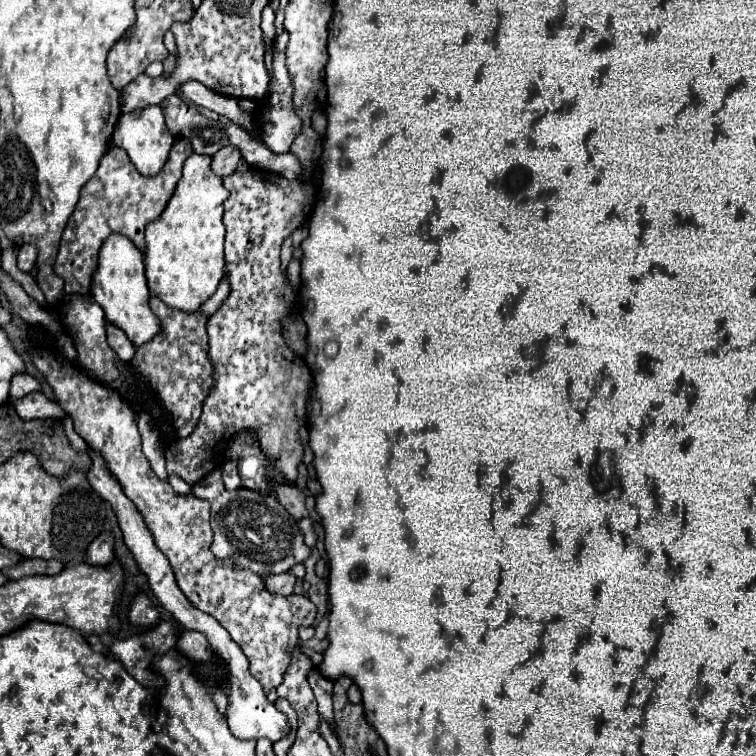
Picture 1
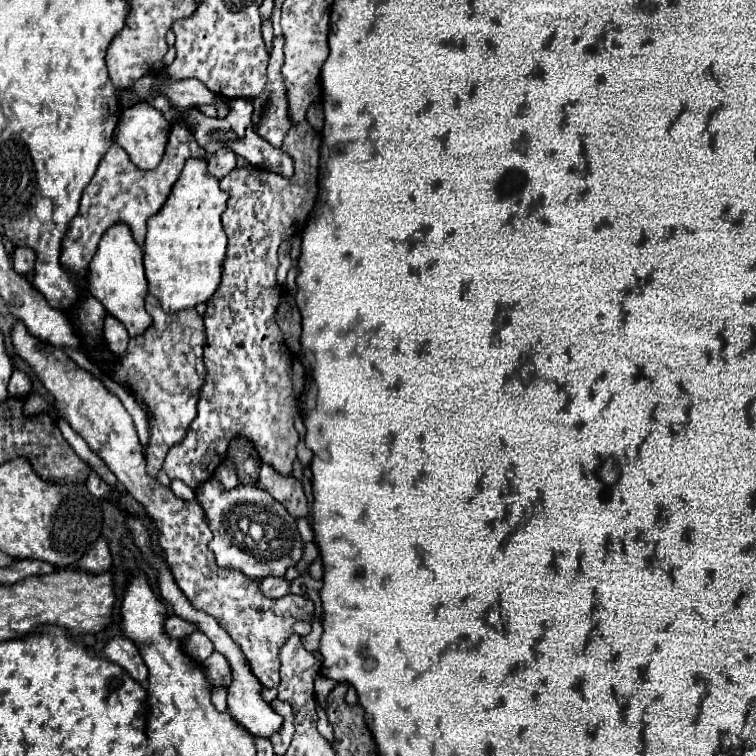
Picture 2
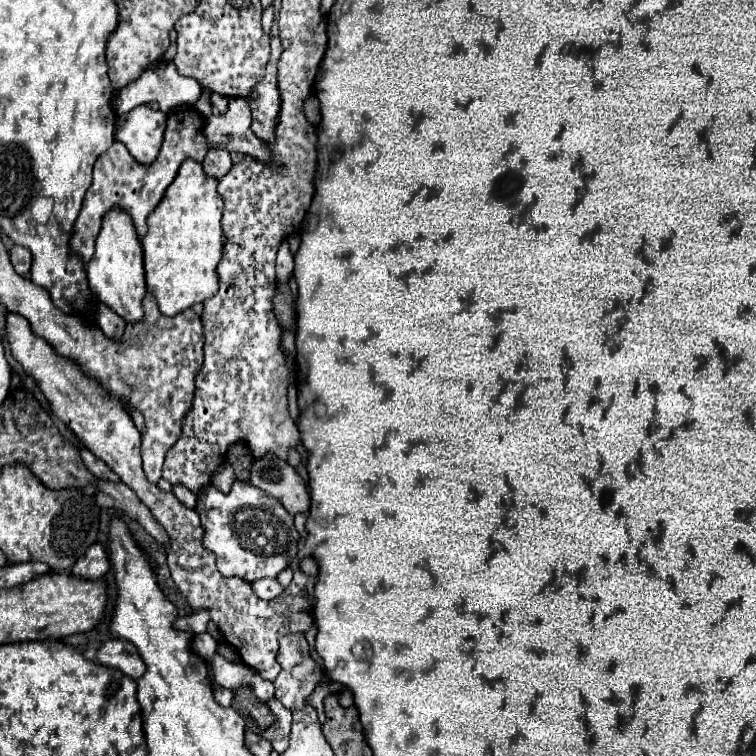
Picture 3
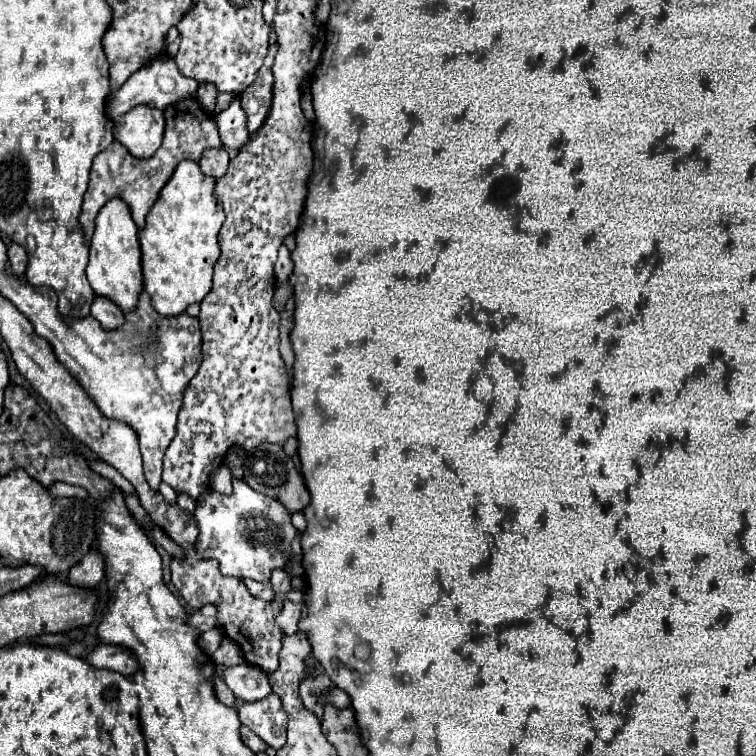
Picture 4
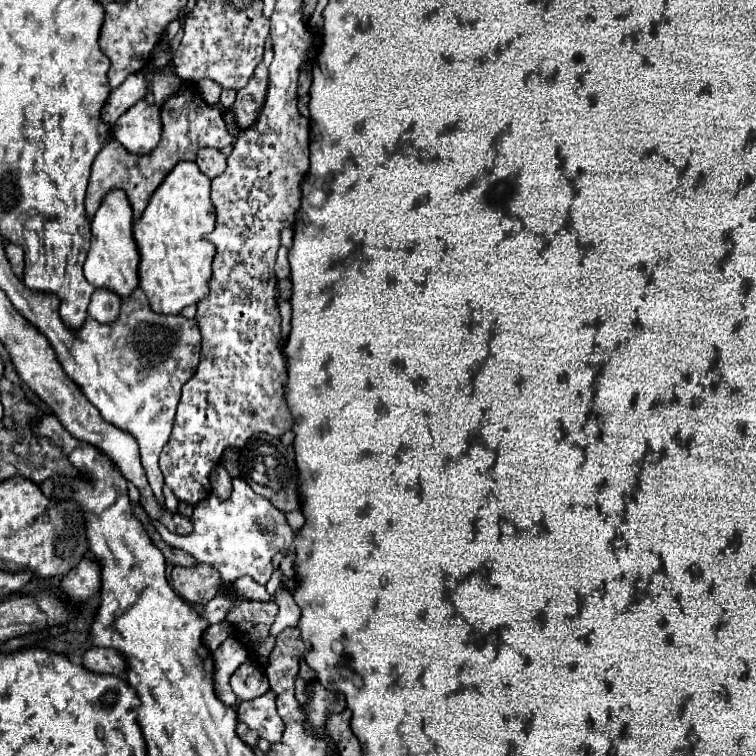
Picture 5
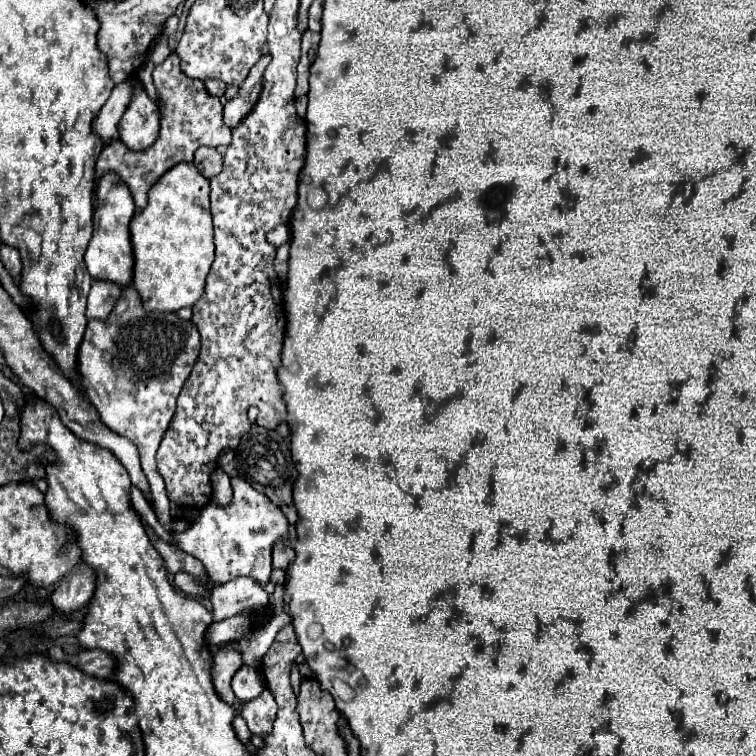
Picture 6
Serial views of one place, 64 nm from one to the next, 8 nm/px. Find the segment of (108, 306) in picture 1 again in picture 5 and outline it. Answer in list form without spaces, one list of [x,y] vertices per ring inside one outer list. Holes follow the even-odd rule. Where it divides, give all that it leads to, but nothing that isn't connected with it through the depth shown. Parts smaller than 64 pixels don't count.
[[[116,188],[102,198],[92,218],[92,242],[84,264],[86,280],[96,288],[112,288],[118,296],[128,296],[138,286],[138,248],[132,236],[132,206],[128,196]]]

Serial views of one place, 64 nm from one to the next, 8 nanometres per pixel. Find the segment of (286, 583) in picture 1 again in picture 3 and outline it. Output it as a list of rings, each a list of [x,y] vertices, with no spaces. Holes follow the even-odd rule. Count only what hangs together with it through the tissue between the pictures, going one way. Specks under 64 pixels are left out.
[[[264,578],[264,580],[258,580],[258,582],[252,582],[250,584],[254,594],[262,600],[272,600],[276,596],[280,596],[284,592],[284,588],[276,582],[276,578]]]

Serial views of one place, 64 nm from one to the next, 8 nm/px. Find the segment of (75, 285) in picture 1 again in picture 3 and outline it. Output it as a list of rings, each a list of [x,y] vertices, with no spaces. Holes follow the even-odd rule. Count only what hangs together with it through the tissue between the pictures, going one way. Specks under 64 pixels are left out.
[[[178,106],[178,108],[172,108],[168,112],[168,128],[164,132],[164,144],[162,144],[158,158],[150,166],[136,162],[122,142],[114,142],[94,164],[94,178],[92,178],[92,184],[90,184],[86,196],[84,196],[84,204],[82,204],[82,210],[80,210],[80,216],[76,220],[76,228],[72,234],[74,236],[72,238],[72,250],[76,254],[80,254],[82,260],[86,260],[86,262],[92,258],[94,240],[100,232],[102,216],[112,206],[120,206],[124,212],[130,214],[130,218],[136,226],[138,238],[142,238],[146,234],[148,214],[162,200],[164,190],[174,180],[180,164],[186,158],[202,162],[208,148],[210,146],[208,146],[208,138],[204,134],[204,118],[194,106]]]

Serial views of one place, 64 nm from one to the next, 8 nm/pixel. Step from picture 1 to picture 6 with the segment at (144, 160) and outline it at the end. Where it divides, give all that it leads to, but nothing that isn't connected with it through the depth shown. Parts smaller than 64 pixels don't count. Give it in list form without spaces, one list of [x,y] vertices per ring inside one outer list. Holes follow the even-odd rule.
[[[132,76],[132,86],[134,86],[134,96],[118,124],[118,132],[120,140],[128,148],[146,150],[158,138],[158,128],[160,128],[158,104],[146,94],[138,76]]]

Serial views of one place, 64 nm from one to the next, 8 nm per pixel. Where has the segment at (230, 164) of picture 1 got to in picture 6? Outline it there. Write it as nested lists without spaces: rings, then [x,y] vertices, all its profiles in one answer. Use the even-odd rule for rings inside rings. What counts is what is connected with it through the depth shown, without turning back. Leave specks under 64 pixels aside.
[[[200,146],[194,154],[194,166],[204,178],[212,178],[222,170],[222,154],[216,148]]]

